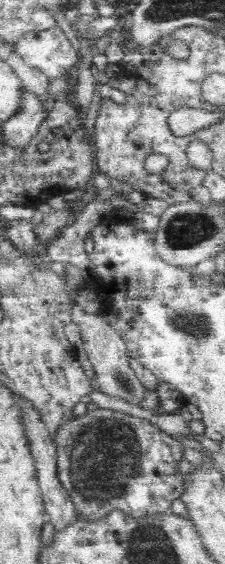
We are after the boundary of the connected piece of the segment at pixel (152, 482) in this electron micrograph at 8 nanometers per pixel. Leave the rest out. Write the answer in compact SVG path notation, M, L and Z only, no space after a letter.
M96 409L89 411L85 415L79 416L77 419L70 420L65 427L62 427L55 438L56 451L58 457L59 479L65 489L69 491L69 495L75 503L75 516L87 515L91 519L105 516L111 509L118 508L134 517L142 517L155 513L169 512L173 500L180 498L180 494L184 491L184 476L180 474L179 462L183 460L183 444L178 440L174 440L169 434L160 430L152 420L136 418L125 412L115 412L105 409Z

